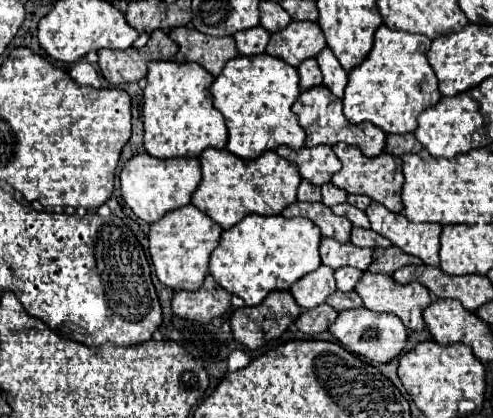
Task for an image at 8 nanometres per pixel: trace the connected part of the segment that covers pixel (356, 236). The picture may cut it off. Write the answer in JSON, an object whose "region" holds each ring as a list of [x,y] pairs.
{"region":[[[353,227],[353,231],[351,231],[351,243],[357,245],[357,247],[369,247],[369,249],[391,247],[391,241],[389,239],[377,235],[371,229],[361,229],[361,227]]]}

